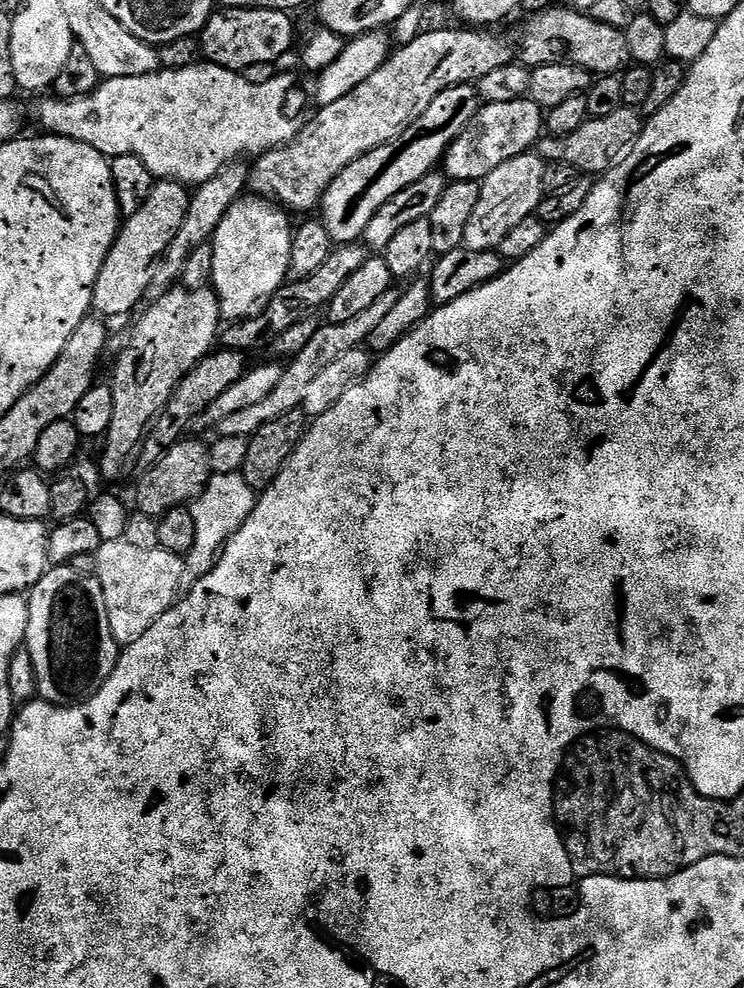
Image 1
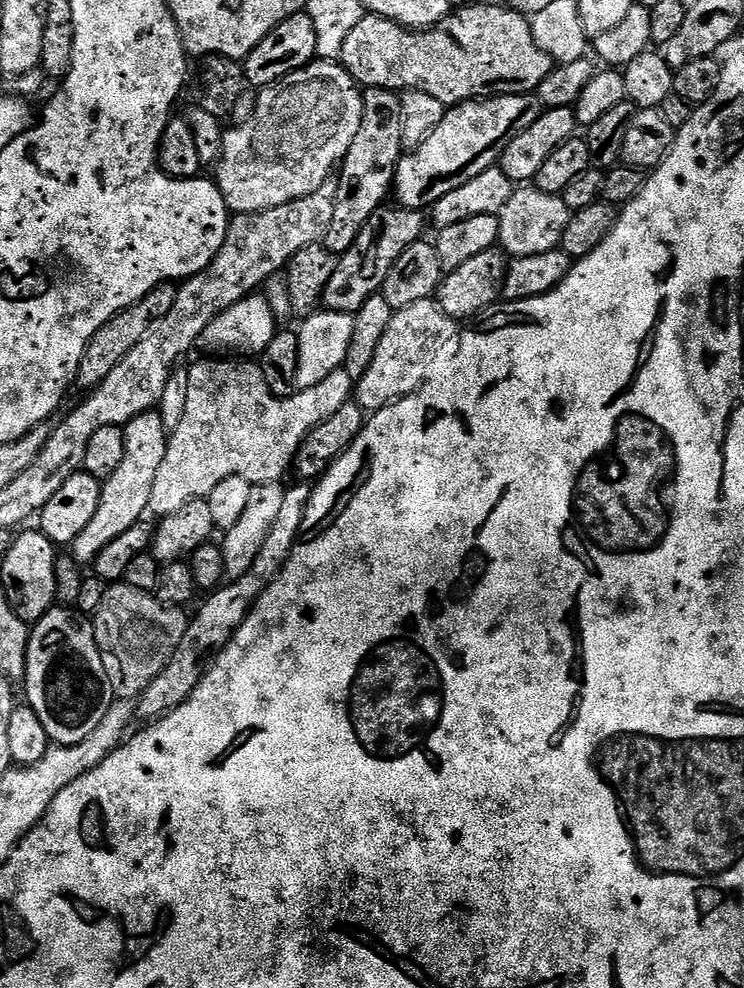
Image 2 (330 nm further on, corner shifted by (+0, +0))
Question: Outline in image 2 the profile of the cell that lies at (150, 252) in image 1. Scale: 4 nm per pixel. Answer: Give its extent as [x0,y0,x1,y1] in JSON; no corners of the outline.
[76,283,176,390]

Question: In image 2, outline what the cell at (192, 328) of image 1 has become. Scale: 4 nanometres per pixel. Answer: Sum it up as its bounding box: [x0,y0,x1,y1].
[70,410,170,566]

